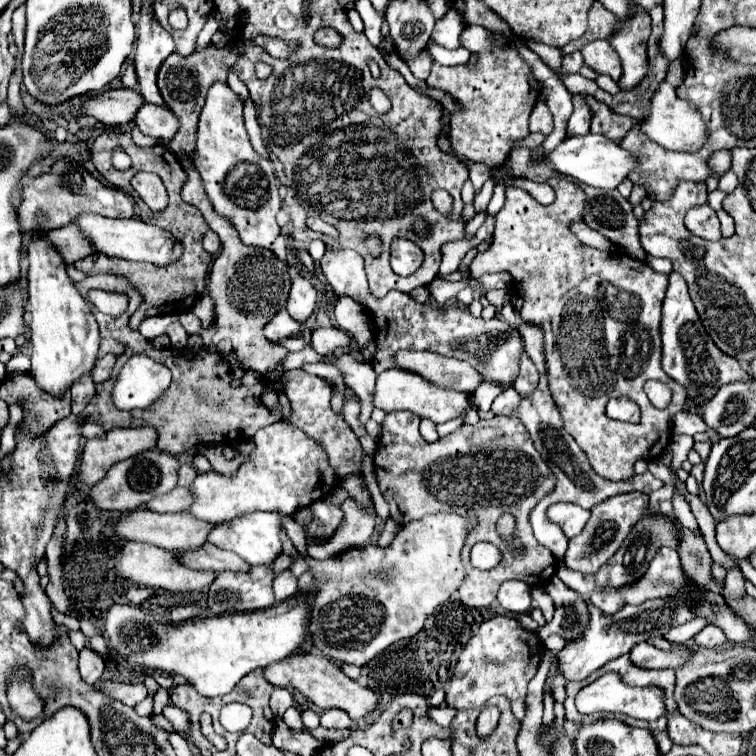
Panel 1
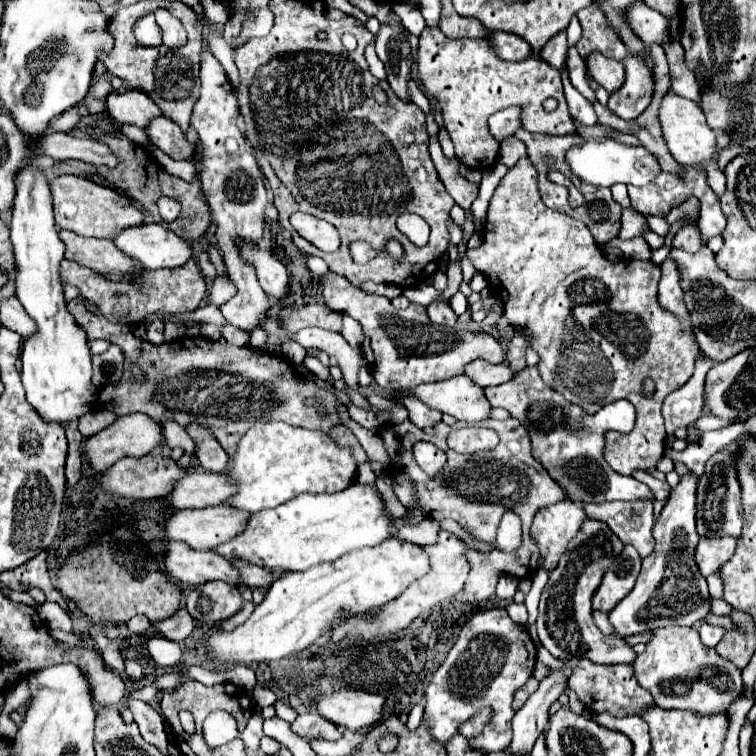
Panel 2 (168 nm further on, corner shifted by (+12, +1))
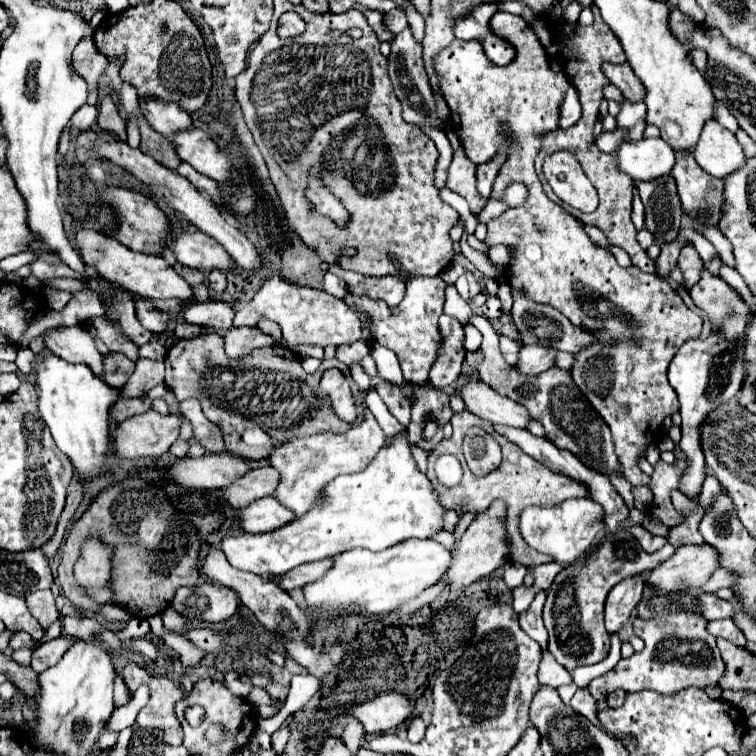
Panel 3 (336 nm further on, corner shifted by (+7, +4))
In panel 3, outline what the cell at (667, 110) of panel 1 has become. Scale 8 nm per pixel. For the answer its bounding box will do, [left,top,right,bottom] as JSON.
[693,120,747,178]

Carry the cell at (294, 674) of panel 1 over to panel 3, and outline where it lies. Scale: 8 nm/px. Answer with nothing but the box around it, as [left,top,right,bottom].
[351,692,411,734]

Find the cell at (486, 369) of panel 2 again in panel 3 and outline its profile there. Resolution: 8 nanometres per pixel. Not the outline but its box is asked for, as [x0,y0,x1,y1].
[519,344,557,374]

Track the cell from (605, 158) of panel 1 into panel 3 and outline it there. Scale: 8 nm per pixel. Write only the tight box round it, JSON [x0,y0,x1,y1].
[615,138,675,180]

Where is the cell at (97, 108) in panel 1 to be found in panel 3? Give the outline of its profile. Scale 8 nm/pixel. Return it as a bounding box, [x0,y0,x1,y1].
[141,98,193,138]

